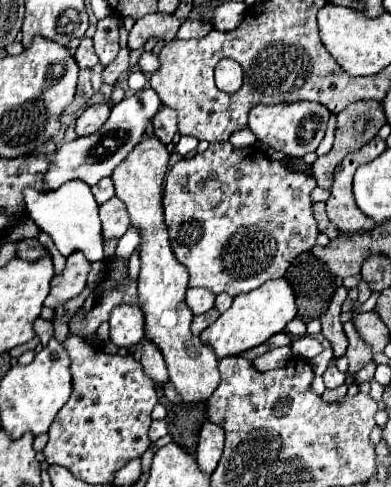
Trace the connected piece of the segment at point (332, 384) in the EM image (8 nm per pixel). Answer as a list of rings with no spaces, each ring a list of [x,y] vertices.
[[[329,365],[327,371],[323,373],[323,381],[325,381],[327,389],[335,389],[335,387],[339,387],[339,385],[343,385],[347,381],[347,375],[341,373],[335,365]]]

